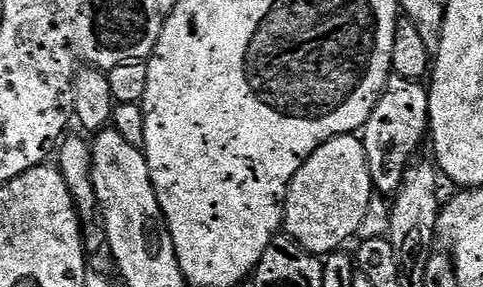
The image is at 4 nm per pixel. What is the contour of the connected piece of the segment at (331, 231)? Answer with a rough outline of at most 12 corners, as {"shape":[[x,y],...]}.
{"shape":[[339,135],[294,173],[283,230],[327,257],[374,198],[363,138]]}

